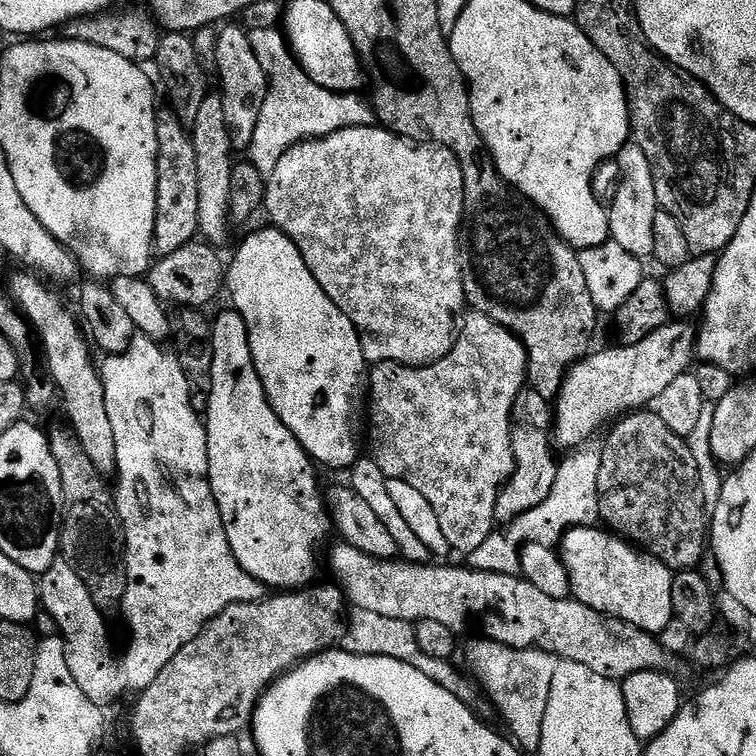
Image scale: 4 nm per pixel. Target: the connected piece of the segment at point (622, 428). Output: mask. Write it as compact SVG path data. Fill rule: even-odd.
M655 410L629 411L615 424L616 429L609 434L608 441L603 441L602 470L598 470L601 521L615 535L631 542L655 560L660 560L673 573L693 571L705 559L704 552L706 556L706 545L710 540L710 514L704 509L698 462L694 462L687 439L674 434L674 430L670 430L670 426L658 418Z

